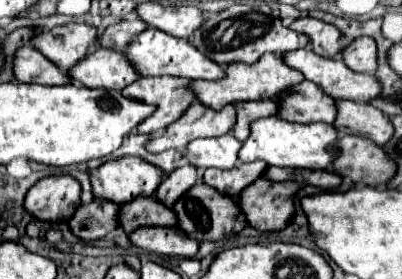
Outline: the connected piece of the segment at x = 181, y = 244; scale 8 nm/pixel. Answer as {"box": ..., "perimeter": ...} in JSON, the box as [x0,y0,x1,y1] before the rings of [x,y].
{"box":[129,227,197,257],"perimeter":[[[149,227],[149,229],[135,229],[129,235],[129,241],[135,247],[141,247],[151,253],[161,255],[175,255],[175,257],[195,257],[197,241],[185,237],[177,227]]]}

